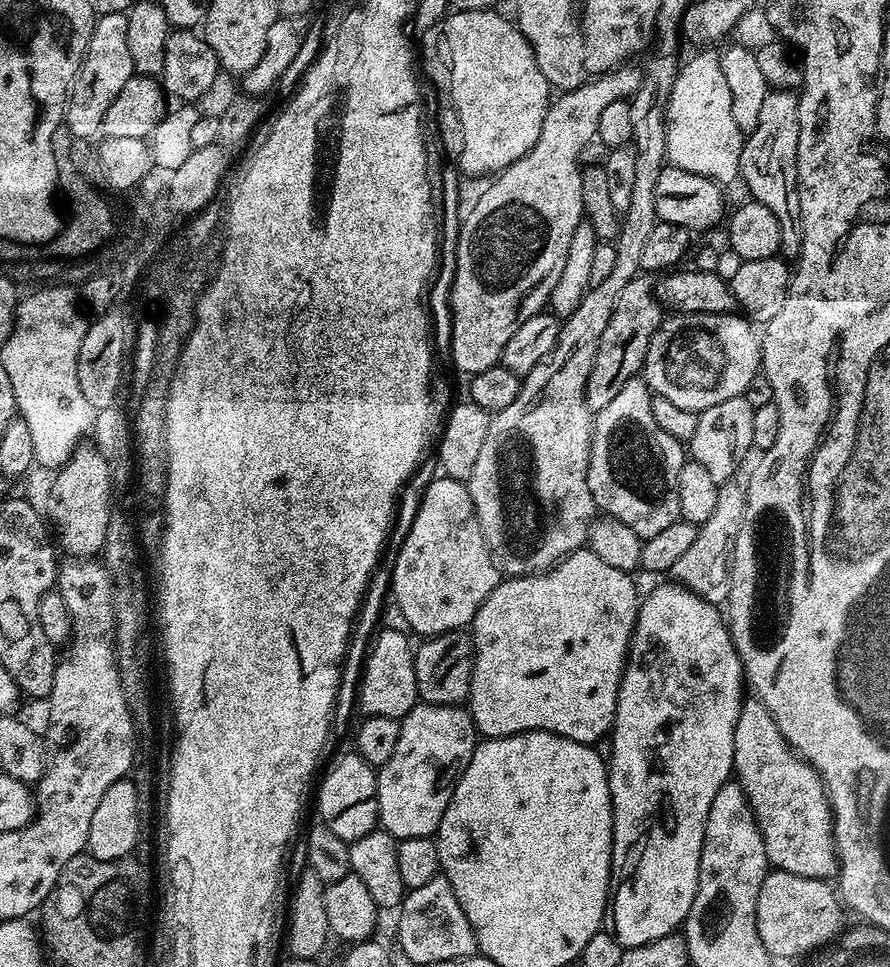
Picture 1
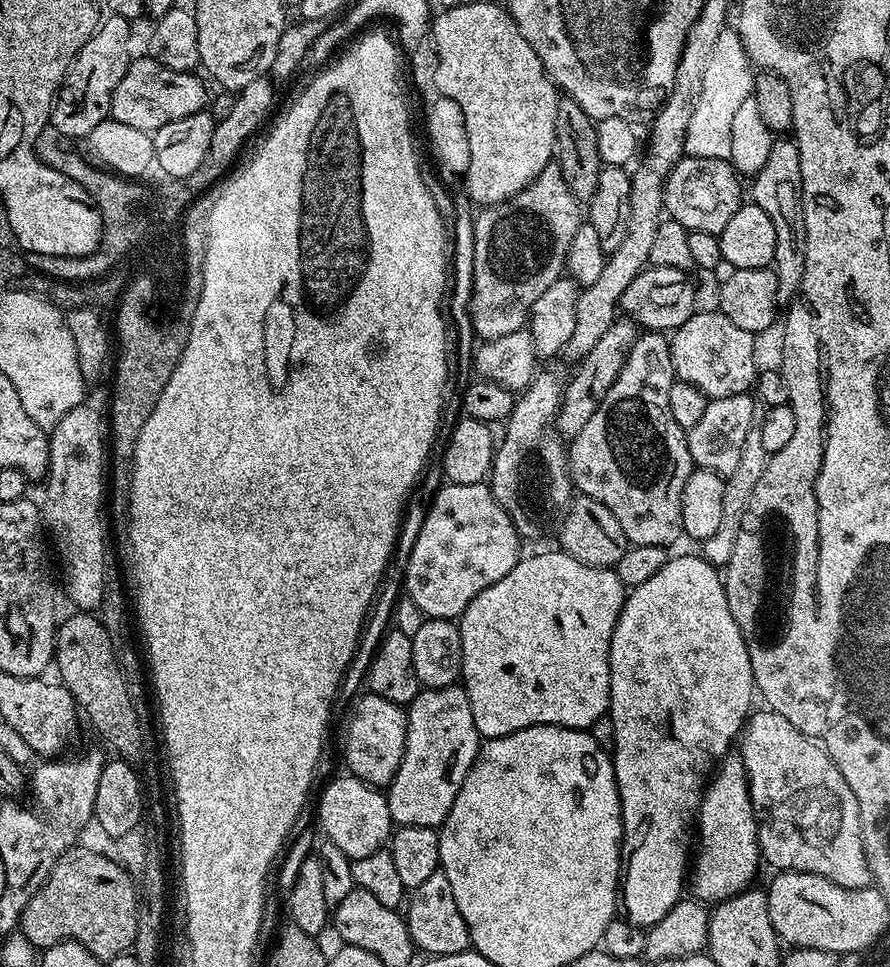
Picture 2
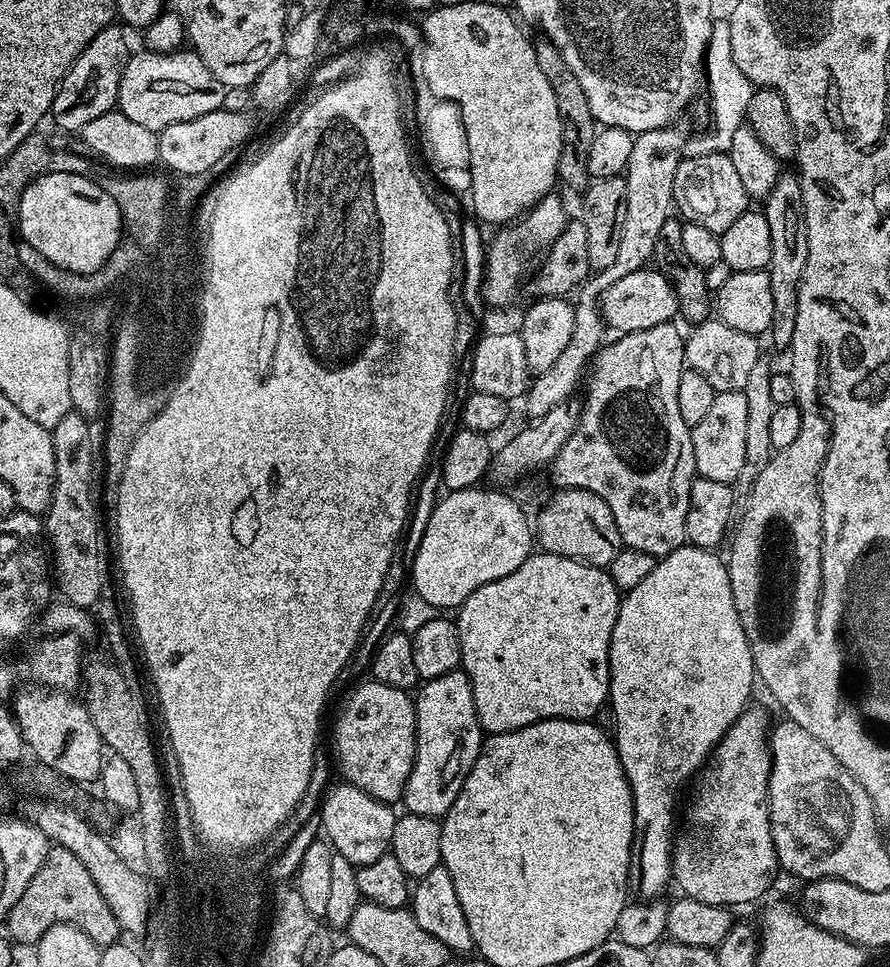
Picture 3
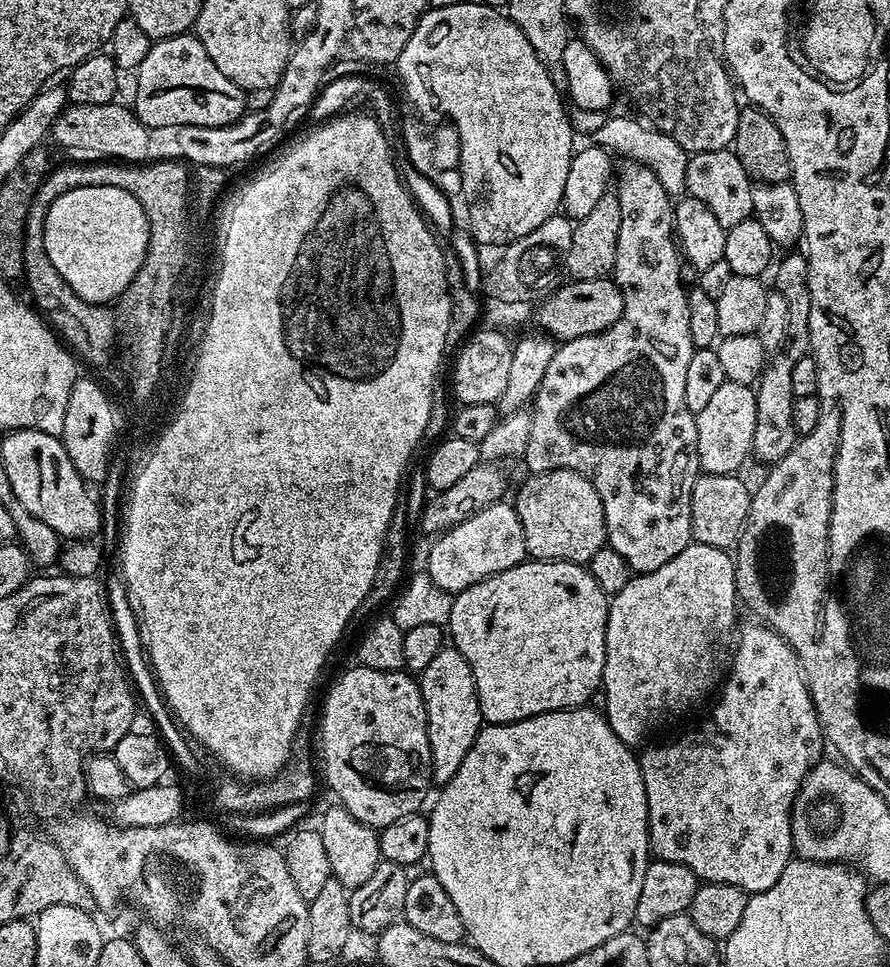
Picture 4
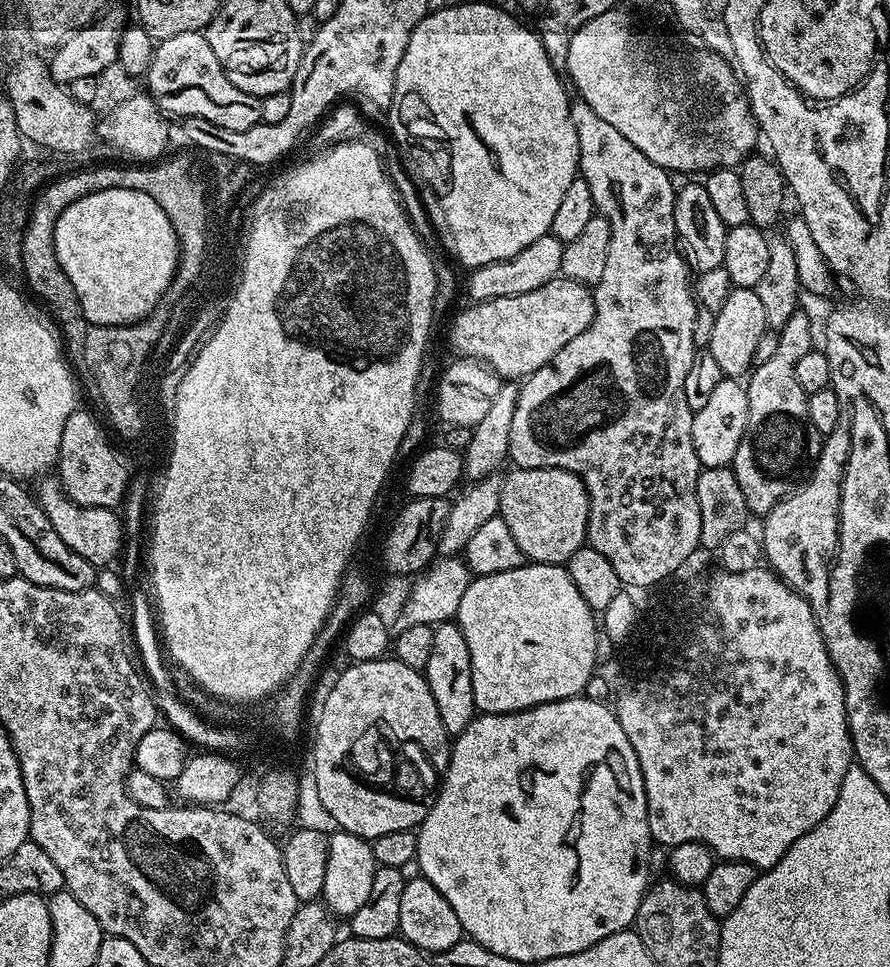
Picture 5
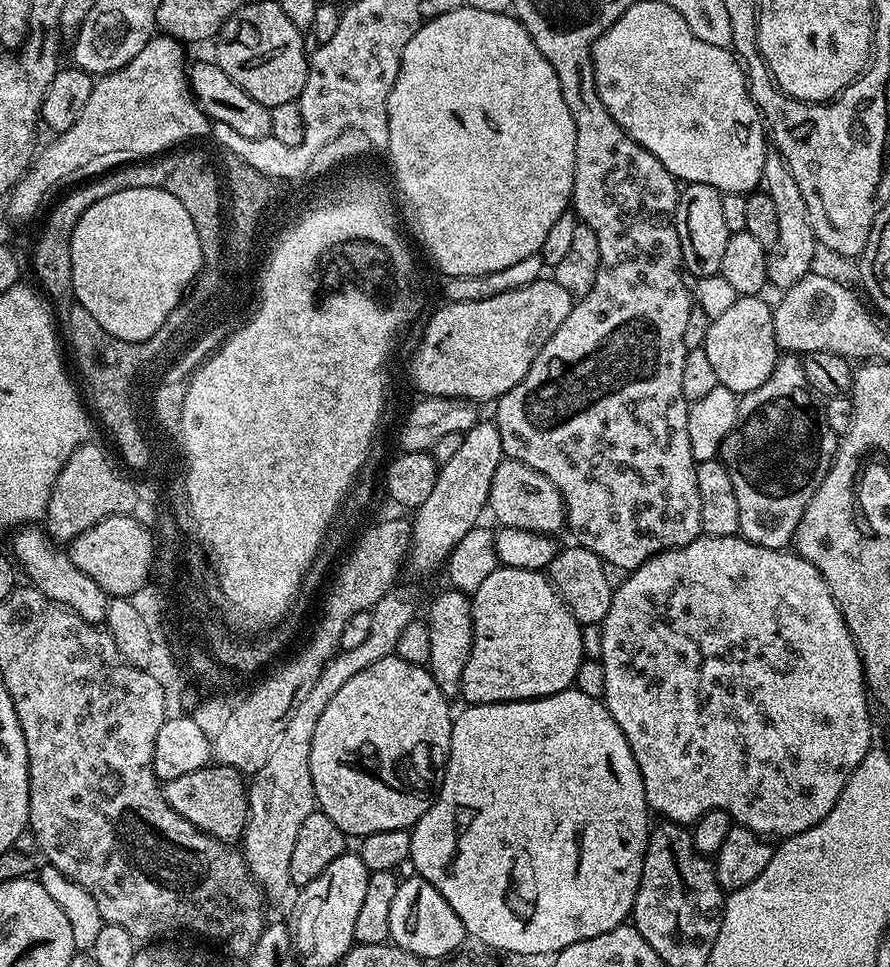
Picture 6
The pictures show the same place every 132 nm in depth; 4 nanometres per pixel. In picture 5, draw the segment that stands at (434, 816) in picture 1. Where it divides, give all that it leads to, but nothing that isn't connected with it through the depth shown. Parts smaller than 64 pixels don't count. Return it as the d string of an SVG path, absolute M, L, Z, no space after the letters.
M445 622L433 627L434 647L430 649L430 662L422 669L424 681L434 696L434 706L438 706L438 718L442 718L442 726L449 737L455 738L466 730L466 726L477 715L474 702L474 682L470 670L470 650L466 646L466 638L462 638L462 630L454 622Z

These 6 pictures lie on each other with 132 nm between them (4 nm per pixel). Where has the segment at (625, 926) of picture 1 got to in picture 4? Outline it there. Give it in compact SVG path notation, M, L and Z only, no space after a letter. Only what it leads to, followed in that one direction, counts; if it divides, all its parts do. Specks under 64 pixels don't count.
M695 542L688 544L686 550L682 550L682 554L678 554L678 558L670 558L670 562L666 562L666 566L658 566L658 570L653 572L633 575L631 582L622 590L618 590L616 596L611 597L608 606L608 621L606 622L606 654L604 655L604 678L602 681L602 691L606 694L606 710L603 715L614 730L614 734L618 734L620 741L629 746L637 746L636 744L640 743L640 745L643 745L645 743L645 741L643 742L644 735L663 716L690 707L695 700L702 699L712 687L715 689L725 679L730 667L730 649L734 644L734 633L738 628L738 623L736 624L736 604L738 608L735 559L723 548L715 548Z

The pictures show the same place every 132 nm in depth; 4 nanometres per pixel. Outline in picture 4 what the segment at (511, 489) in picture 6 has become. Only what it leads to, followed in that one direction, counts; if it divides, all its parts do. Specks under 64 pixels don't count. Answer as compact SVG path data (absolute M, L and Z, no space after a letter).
M559 468L538 472L527 477L514 499L514 507L526 534L526 550L534 560L561 560L571 564L587 565L598 550L605 547L606 518L602 498L591 482L574 470Z

